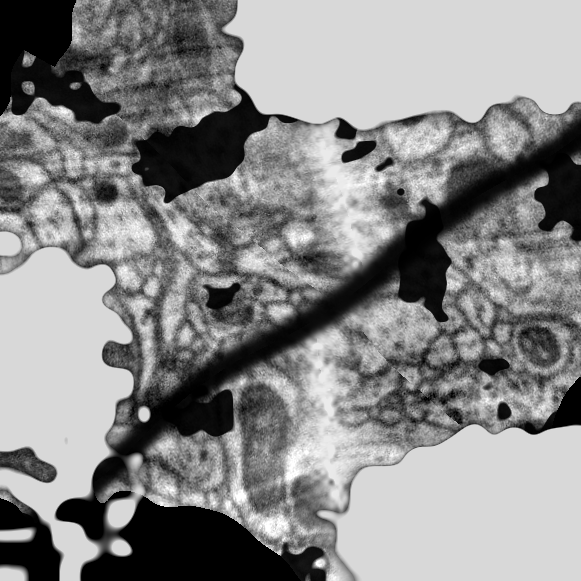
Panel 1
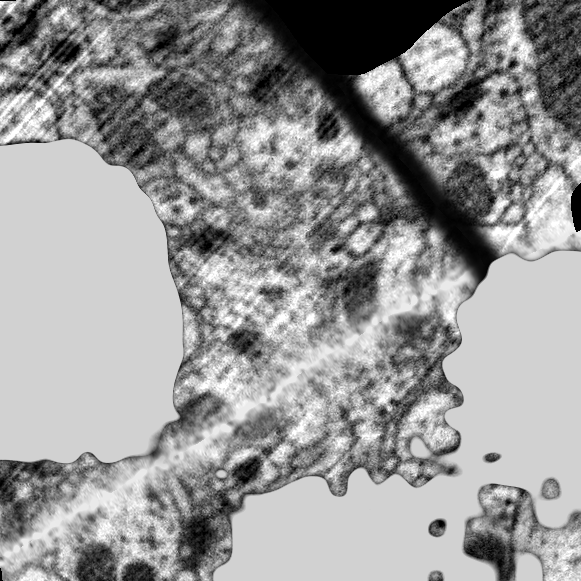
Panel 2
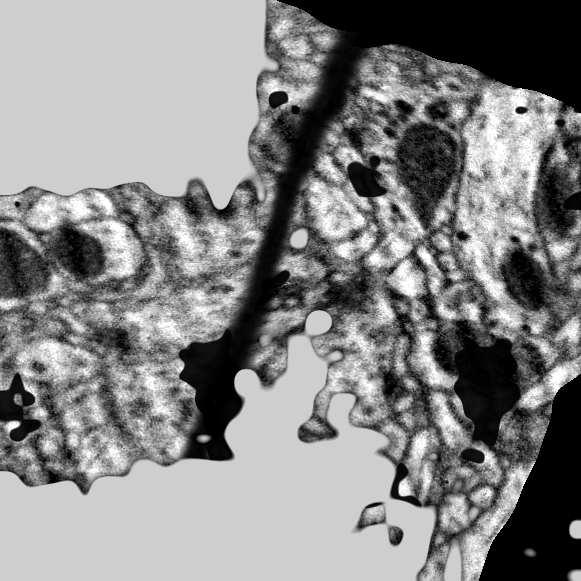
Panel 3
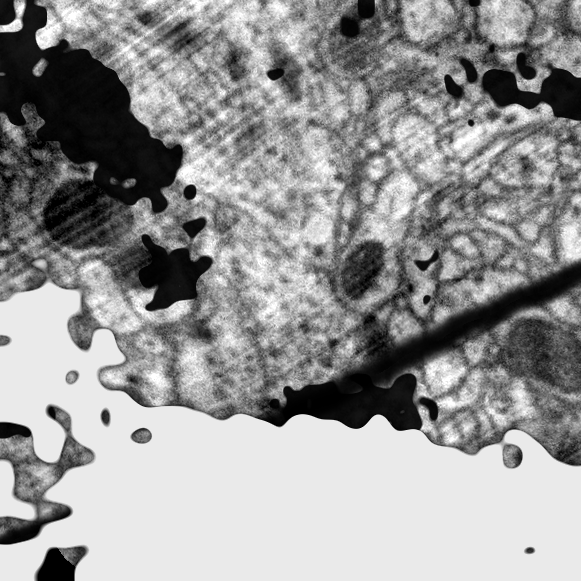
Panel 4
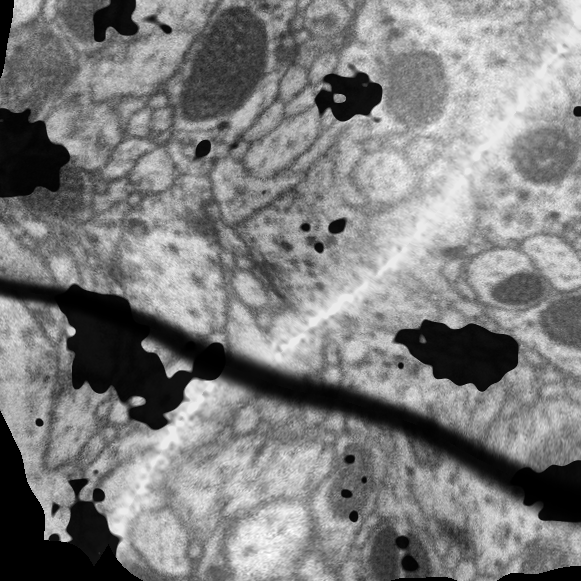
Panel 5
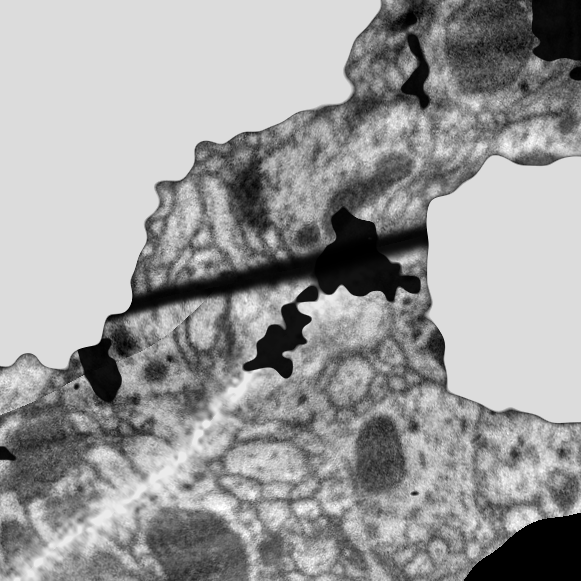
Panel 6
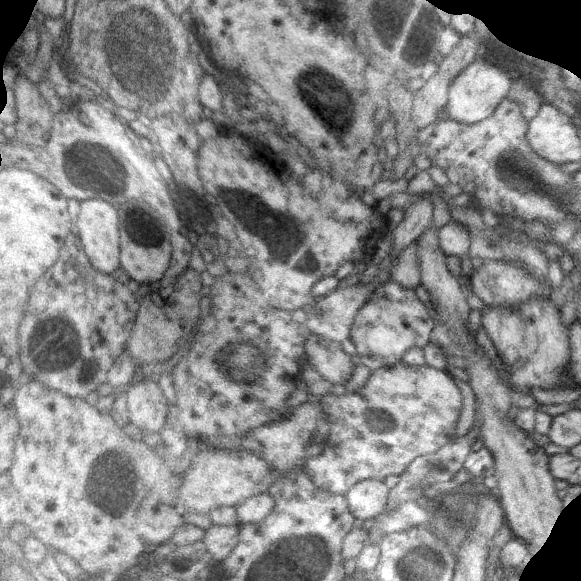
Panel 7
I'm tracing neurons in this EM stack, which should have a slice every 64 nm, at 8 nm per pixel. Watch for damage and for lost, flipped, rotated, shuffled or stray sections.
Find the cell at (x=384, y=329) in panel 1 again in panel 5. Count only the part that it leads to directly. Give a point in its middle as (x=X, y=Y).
(x=278, y=146)

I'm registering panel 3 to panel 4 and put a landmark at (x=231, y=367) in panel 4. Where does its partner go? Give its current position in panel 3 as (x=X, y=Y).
(x=217, y=246)

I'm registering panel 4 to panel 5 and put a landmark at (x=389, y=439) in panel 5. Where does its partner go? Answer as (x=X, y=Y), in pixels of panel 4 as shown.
(x=318, y=61)

